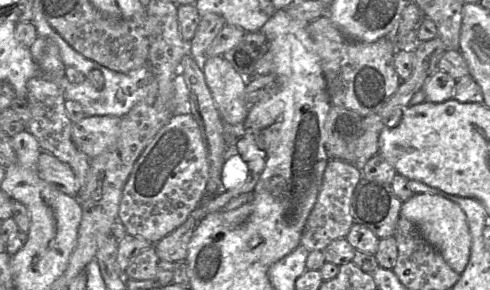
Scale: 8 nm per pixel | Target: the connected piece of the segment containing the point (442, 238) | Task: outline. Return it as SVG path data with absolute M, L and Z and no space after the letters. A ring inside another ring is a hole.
M413 194L402 203L400 217L412 222L422 237L441 254L456 273L461 274L465 270L470 257L471 237L466 215L458 204L439 195Z

